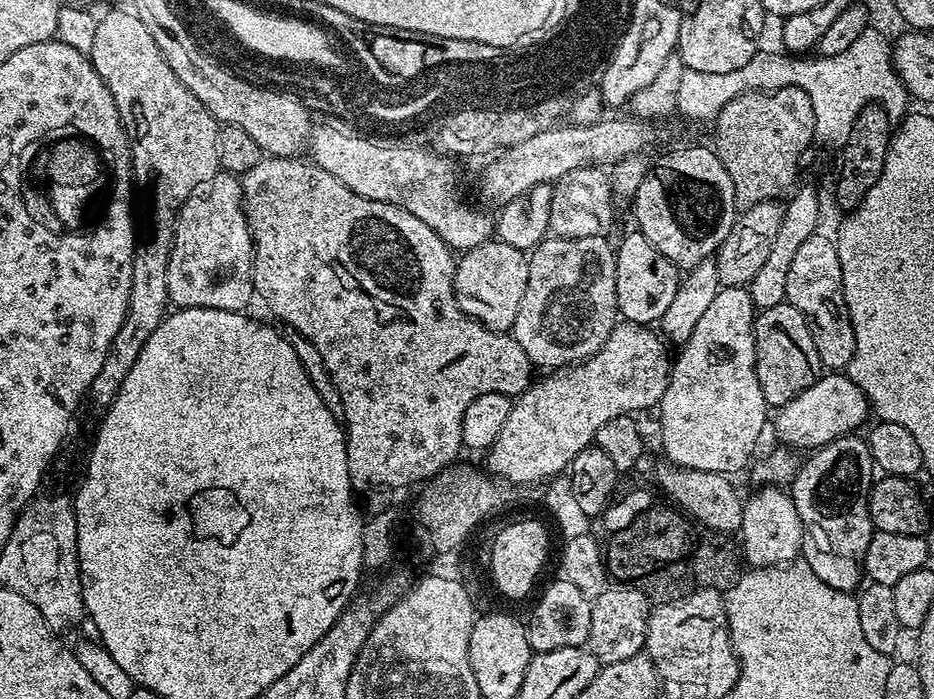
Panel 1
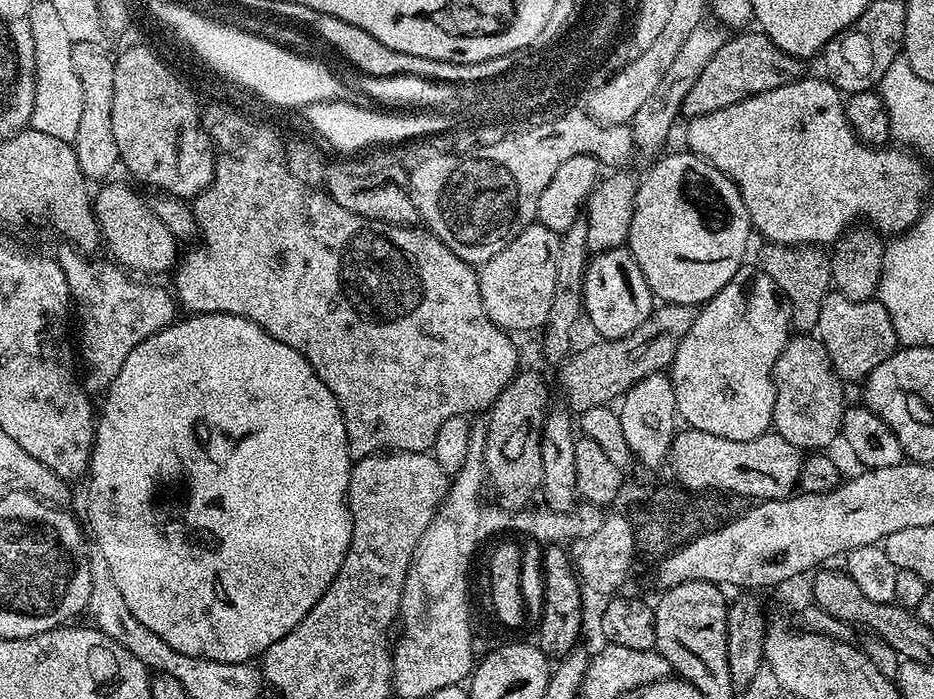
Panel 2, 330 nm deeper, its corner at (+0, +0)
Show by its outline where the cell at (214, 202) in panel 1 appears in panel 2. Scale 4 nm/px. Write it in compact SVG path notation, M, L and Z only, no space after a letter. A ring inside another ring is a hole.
M108 182L94 199L94 211L96 214L96 225L100 227L103 243L108 244L112 251L111 259L117 265L136 272L168 272L171 273L178 263L178 252L176 247L178 241L152 213L145 197L140 197L133 185L112 184Z

